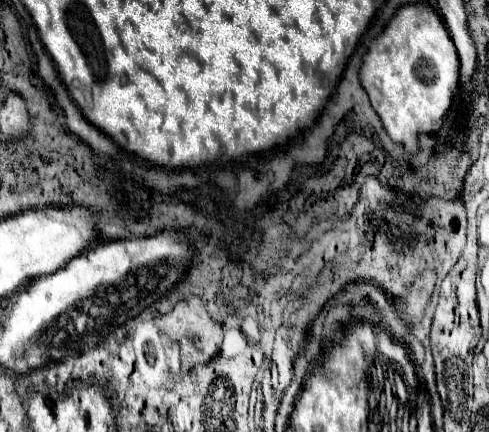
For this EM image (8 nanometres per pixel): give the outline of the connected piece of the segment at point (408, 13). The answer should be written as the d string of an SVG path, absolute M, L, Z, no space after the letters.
M404 5L370 45L360 67L360 81L386 133L408 153L420 151L420 135L442 129L458 95L460 59L442 17L428 5Z

